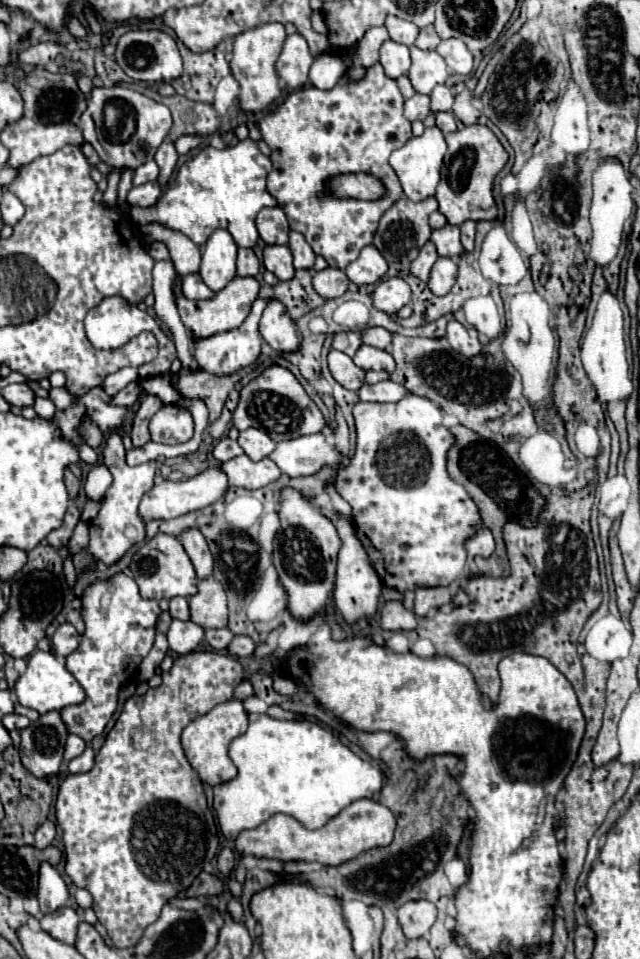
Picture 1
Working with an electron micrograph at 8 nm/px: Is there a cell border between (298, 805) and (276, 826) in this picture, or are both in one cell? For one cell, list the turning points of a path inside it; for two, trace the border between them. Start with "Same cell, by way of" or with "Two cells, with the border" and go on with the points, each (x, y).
Two cells, with the border (235, 841), (240, 832), (257, 828), (276, 814), (287, 814), (295, 818), (300, 824), (303, 824), (304, 828), (317, 830), (353, 802)

